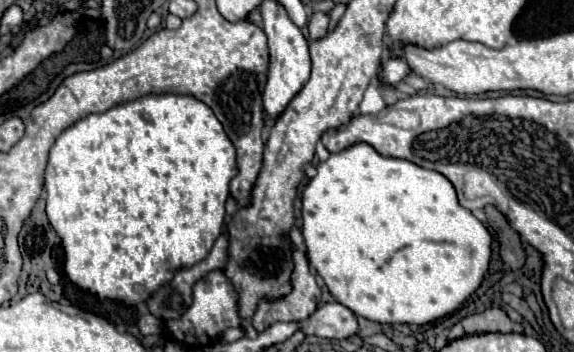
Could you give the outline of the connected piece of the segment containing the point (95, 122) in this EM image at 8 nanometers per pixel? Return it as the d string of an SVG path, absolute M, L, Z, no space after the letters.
M159 94L159 96L143 96L133 102L119 104L103 114L89 114L83 120L69 126L61 136L57 138L55 146L49 154L49 164L45 170L45 190L47 190L47 218L53 226L55 234L61 238L61 246L65 250L65 262L63 272L69 282L79 286L83 292L95 294L97 298L109 298L117 300L127 306L135 306L141 302L147 302L159 286L165 282L171 282L175 272L181 268L189 268L197 262L201 262L217 236L223 228L225 218L225 202L229 198L229 182L237 174L235 166L235 148L229 142L227 134L223 132L223 126L217 122L211 108L207 108L203 102L195 100L193 96L175 96L175 94Z

